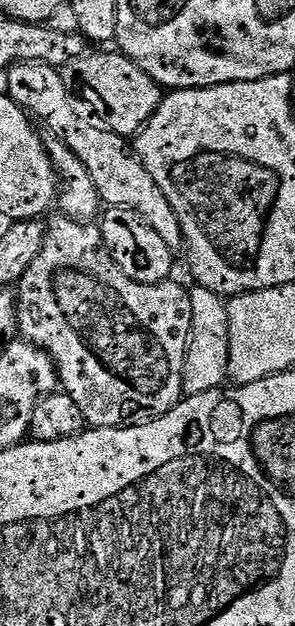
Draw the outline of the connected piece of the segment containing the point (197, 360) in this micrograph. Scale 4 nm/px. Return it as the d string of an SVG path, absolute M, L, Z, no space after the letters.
M192 285L190 291L193 320L191 338L187 341L187 359L183 369L183 392L187 396L220 389L228 381L227 369L229 368L227 302L220 295L209 292L209 288L204 286Z

